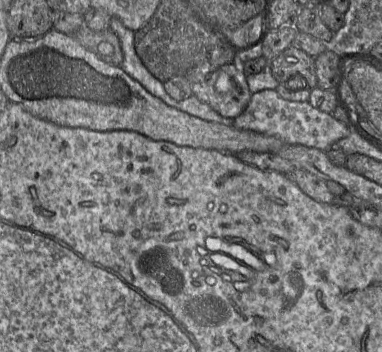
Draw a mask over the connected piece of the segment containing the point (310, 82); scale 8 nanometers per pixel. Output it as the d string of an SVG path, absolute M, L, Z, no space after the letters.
M291 45L269 61L272 75L293 89L314 89L317 86L315 60Z

